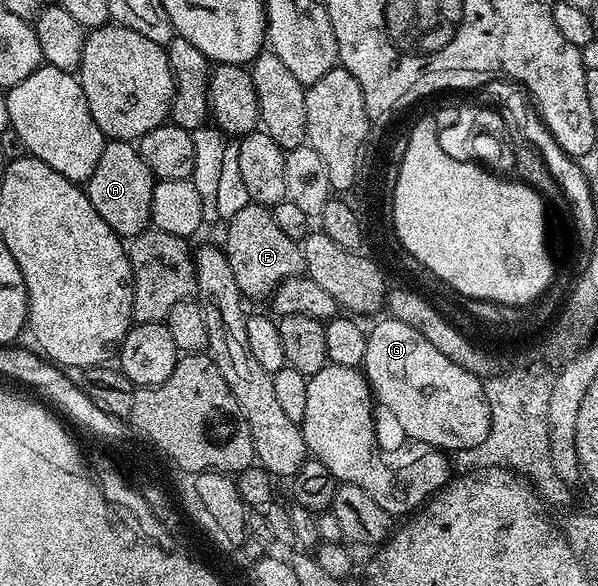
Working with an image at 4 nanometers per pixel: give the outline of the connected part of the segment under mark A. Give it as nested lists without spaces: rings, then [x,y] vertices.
[[[105,140],[102,156],[98,159],[98,167],[94,167],[94,175],[86,182],[86,192],[90,203],[94,203],[94,211],[106,219],[106,223],[122,239],[131,239],[149,228],[152,220],[152,192],[157,180],[150,167],[146,167],[146,159],[142,159],[139,148],[131,141]]]

